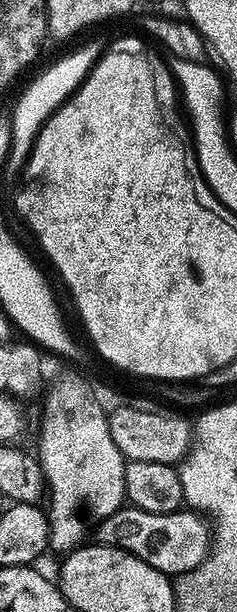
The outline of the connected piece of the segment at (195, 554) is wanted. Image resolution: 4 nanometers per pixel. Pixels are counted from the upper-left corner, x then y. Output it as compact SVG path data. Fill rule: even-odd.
M124 506L99 523L97 535L98 543L125 550L141 558L141 562L149 562L153 570L161 570L172 578L182 577L196 568L211 551L208 521L194 510L153 514L149 510Z

